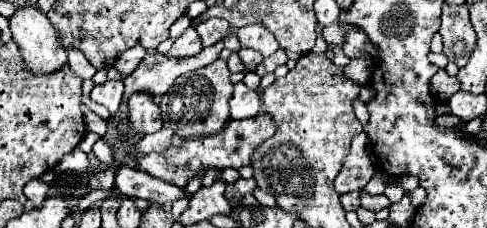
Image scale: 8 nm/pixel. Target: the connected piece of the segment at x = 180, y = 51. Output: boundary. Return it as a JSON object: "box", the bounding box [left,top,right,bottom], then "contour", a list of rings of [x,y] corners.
{"box":[169,26,203,58],"contour":[[[189,26],[189,28],[173,42],[173,48],[169,50],[169,56],[173,56],[173,58],[187,58],[187,56],[199,54],[201,48],[203,48],[203,44],[201,44],[199,34],[195,32],[193,26]]]}

